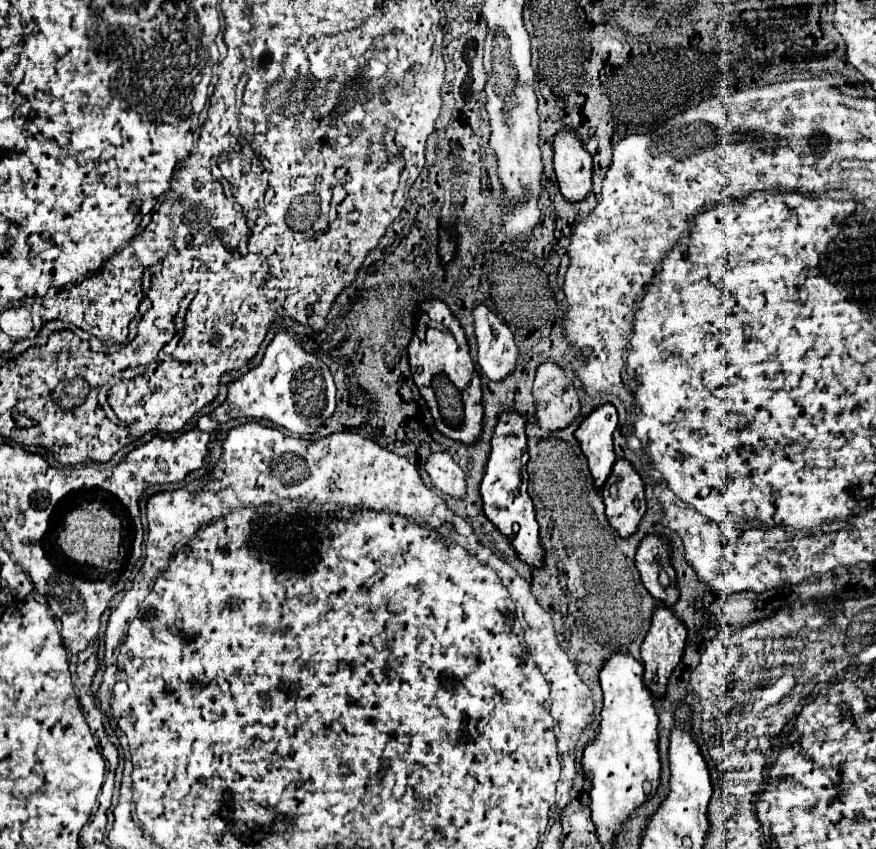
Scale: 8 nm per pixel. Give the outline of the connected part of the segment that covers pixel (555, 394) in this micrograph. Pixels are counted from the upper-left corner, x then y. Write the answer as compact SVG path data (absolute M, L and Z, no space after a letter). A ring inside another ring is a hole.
M552 361L538 365L532 391L536 399L538 425L546 431L566 429L580 413L580 399L572 379Z

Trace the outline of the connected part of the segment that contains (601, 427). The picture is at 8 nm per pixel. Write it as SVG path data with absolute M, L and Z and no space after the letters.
M604 403L590 411L574 433L576 441L580 443L588 459L588 469L594 477L596 487L602 487L616 459L612 451L612 433L616 425L618 425L616 407L612 403Z

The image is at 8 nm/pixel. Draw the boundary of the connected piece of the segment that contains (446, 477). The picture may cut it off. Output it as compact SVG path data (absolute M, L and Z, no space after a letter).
M436 451L426 459L424 465L426 473L430 475L432 483L442 491L452 497L462 497L466 495L466 477L460 465L446 453L446 451Z

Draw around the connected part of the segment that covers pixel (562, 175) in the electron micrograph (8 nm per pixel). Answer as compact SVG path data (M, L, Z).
M570 129L554 139L554 171L560 193L568 203L578 203L592 191L592 159Z

